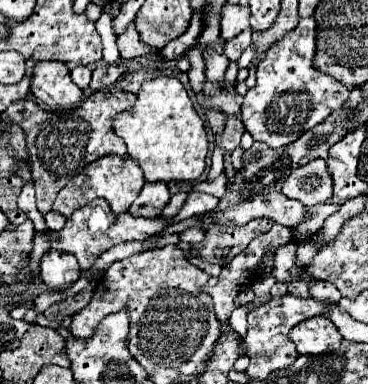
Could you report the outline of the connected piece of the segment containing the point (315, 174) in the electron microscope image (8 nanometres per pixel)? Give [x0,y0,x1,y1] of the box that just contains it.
[283,158,333,206]

